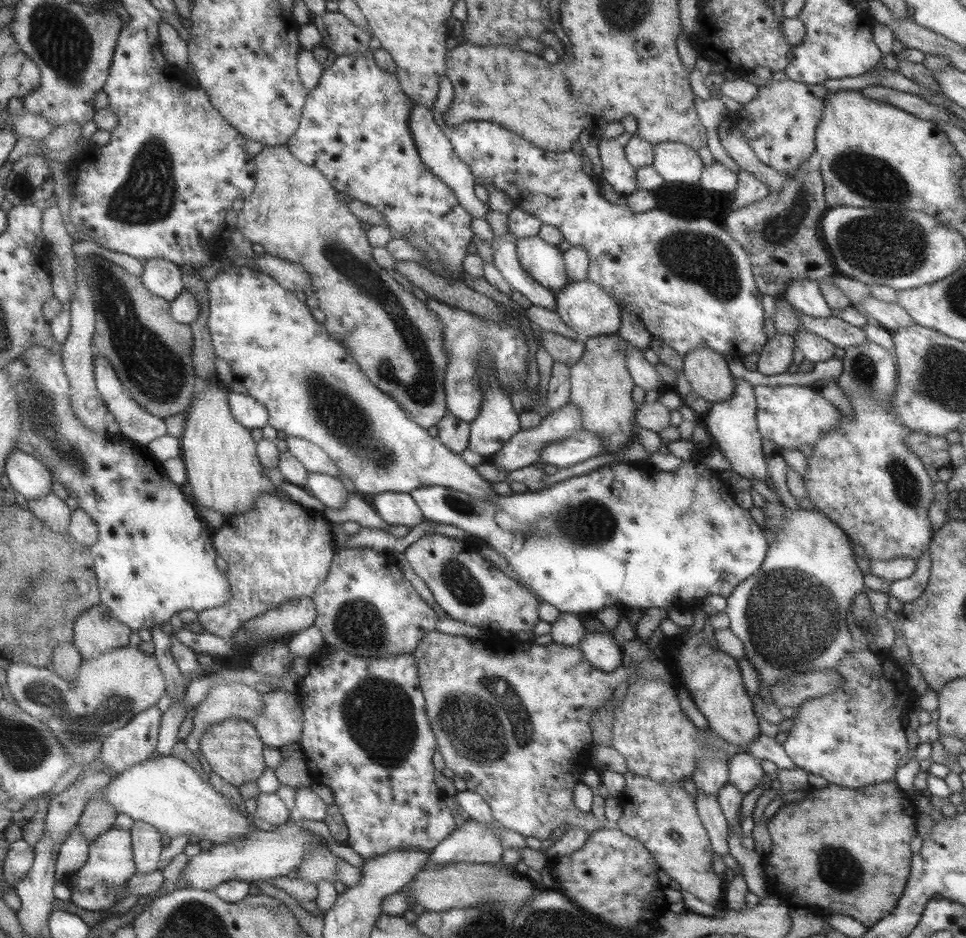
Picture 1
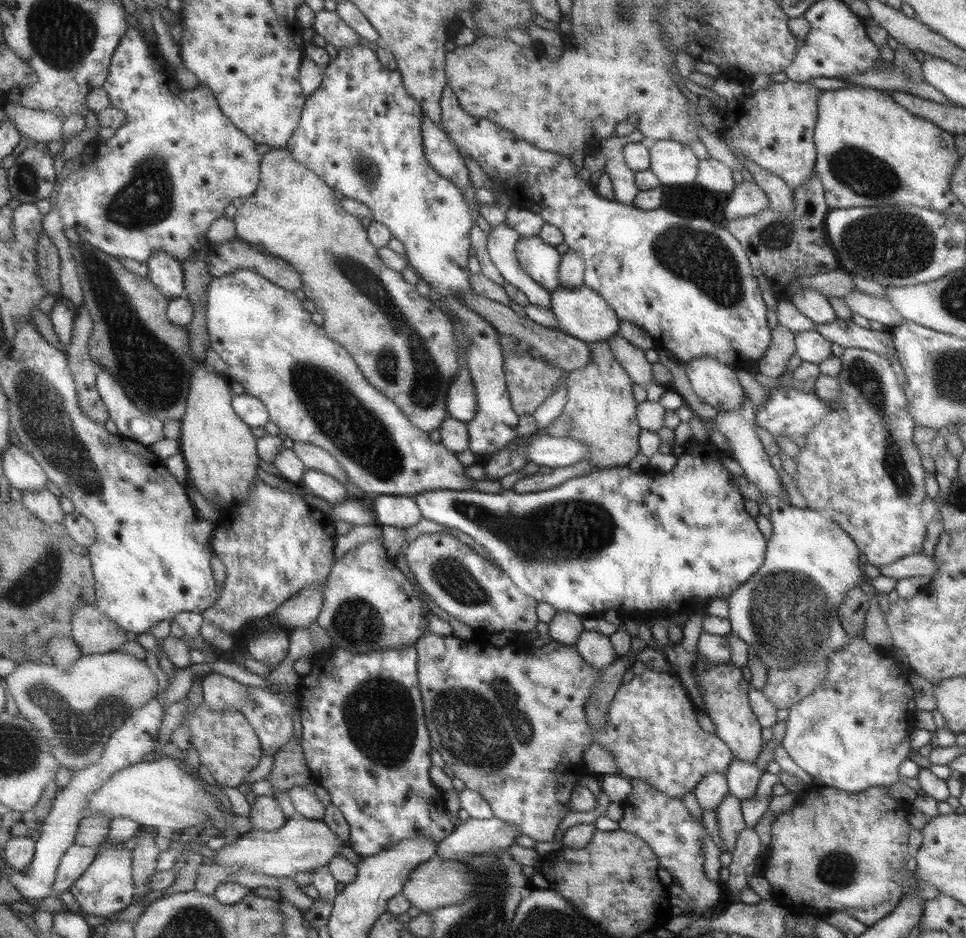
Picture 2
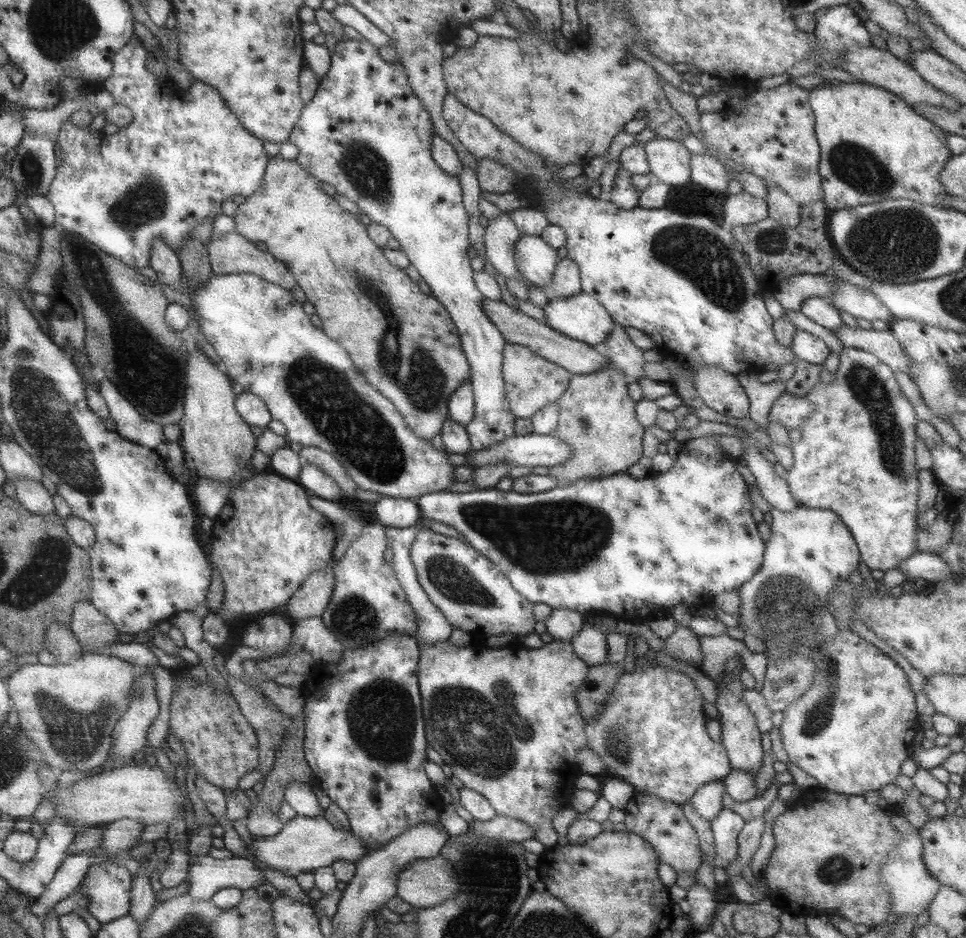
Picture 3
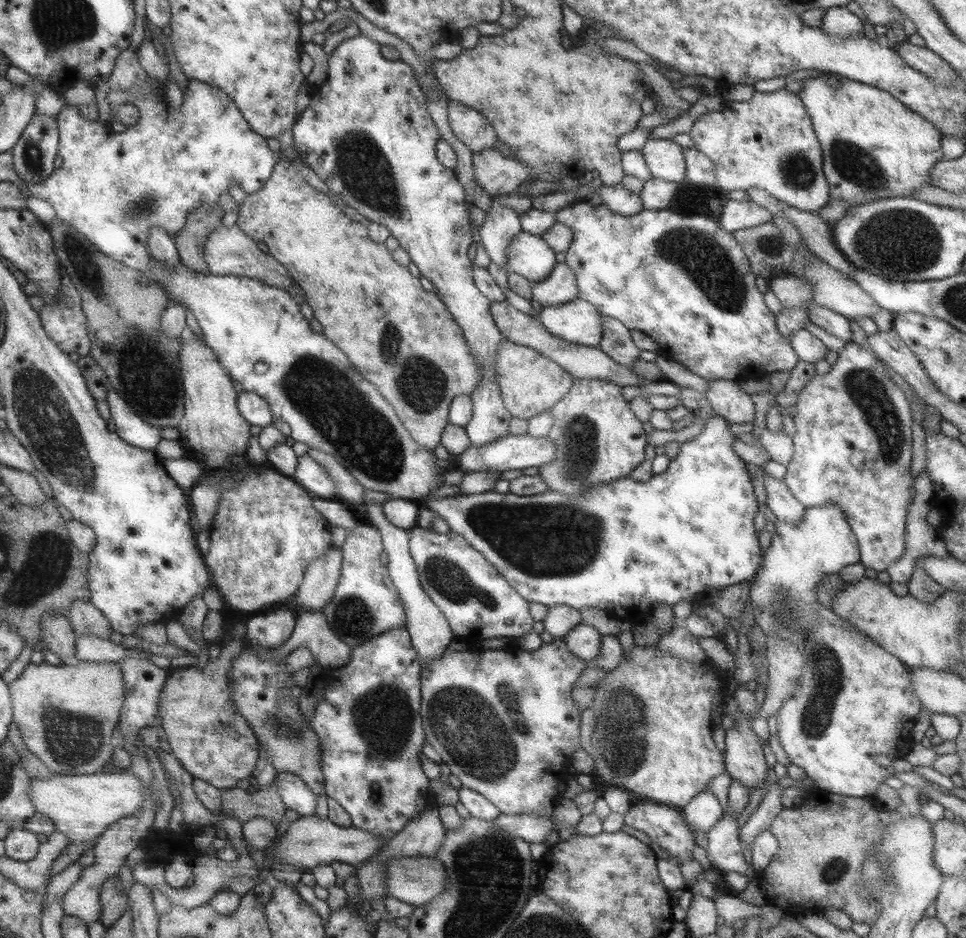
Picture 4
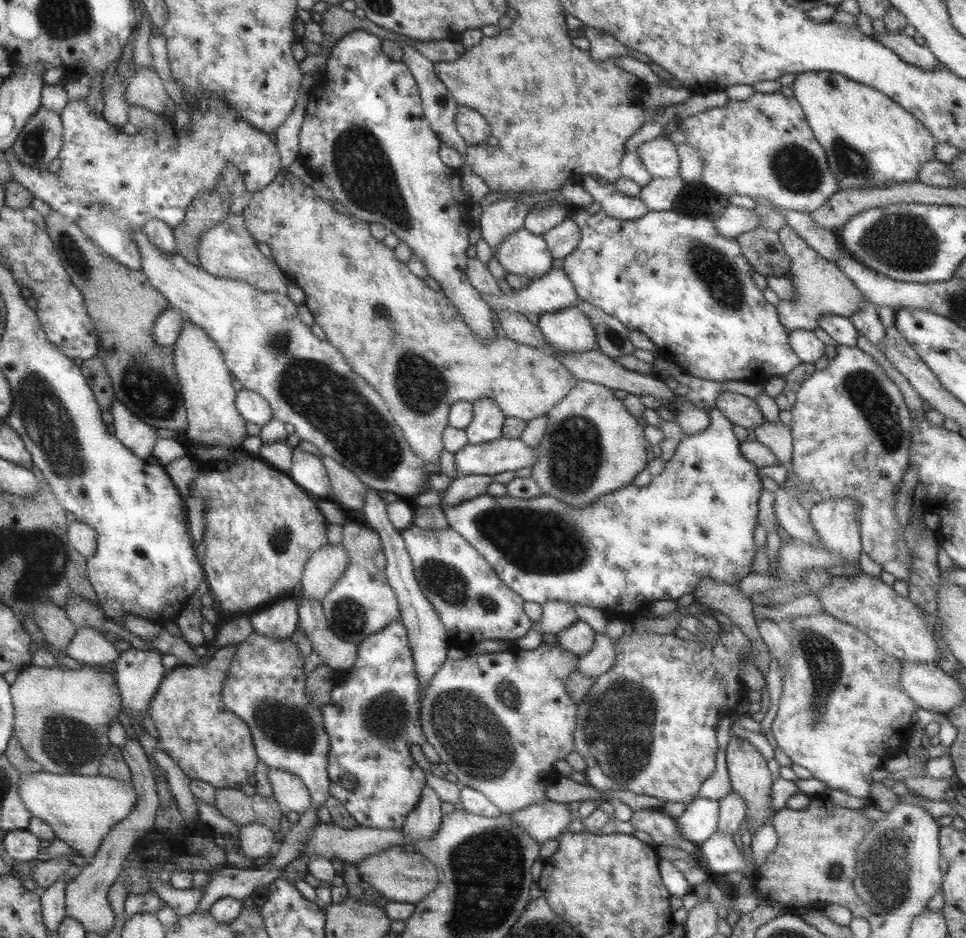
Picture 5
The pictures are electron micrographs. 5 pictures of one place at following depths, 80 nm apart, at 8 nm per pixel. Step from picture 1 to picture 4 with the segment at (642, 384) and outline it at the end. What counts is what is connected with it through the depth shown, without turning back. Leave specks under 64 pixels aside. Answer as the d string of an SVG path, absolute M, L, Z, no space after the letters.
M603 315L604 337L600 348L616 363L632 370L632 363L640 359L640 350L634 345L629 328L619 320Z

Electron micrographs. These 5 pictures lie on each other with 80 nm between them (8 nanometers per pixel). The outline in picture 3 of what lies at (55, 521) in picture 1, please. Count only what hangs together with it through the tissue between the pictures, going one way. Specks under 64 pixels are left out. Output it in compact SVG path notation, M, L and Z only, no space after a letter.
M18 479L12 484L15 486L17 499L30 512L42 516L55 512L53 495L42 483L36 483L31 479Z

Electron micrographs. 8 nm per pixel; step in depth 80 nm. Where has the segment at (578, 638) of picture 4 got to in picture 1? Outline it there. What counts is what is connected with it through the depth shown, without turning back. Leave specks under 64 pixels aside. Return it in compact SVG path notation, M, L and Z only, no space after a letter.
M587 632L579 644L587 661L598 670L612 672L622 666L623 650L615 638L604 632Z

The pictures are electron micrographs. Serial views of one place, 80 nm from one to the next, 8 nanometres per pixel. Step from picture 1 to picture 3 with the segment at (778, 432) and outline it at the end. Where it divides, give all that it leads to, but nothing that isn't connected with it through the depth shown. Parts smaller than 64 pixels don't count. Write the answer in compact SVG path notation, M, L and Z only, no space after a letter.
M783 393L774 402L774 406L768 414L768 425L770 422L777 422L783 424L784 428L788 430L800 429L812 415L814 415L814 408L806 398Z

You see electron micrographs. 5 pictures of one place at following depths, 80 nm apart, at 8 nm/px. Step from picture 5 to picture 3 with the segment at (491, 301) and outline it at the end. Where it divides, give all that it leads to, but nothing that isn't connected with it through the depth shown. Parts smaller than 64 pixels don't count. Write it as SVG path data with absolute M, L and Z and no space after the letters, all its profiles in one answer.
M570 257L561 258L557 264L553 283L545 289L549 298L567 297L582 291L579 266Z

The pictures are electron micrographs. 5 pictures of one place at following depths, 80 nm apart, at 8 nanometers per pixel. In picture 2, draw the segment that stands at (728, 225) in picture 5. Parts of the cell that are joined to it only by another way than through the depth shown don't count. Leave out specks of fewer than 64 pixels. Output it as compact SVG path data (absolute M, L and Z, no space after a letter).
M742 181L734 187L725 206L727 220L745 217L769 206L766 192L754 181Z

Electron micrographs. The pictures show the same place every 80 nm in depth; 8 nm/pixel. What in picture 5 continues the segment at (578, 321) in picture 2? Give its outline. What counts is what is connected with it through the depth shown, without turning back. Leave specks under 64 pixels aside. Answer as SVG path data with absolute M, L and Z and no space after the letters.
M576 305L539 316L538 326L546 346L560 354L578 354L600 348L595 328Z

